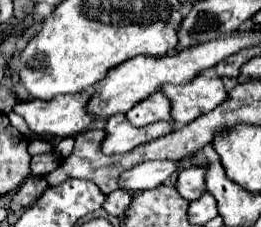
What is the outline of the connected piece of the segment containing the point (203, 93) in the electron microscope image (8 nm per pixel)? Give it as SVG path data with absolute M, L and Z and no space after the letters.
M197 75L197 79L191 79L189 83L173 85L165 83L159 87L159 91L171 101L171 117L177 125L187 125L199 115L215 109L223 99L227 99L227 91L223 87L223 81L207 79L203 75Z

